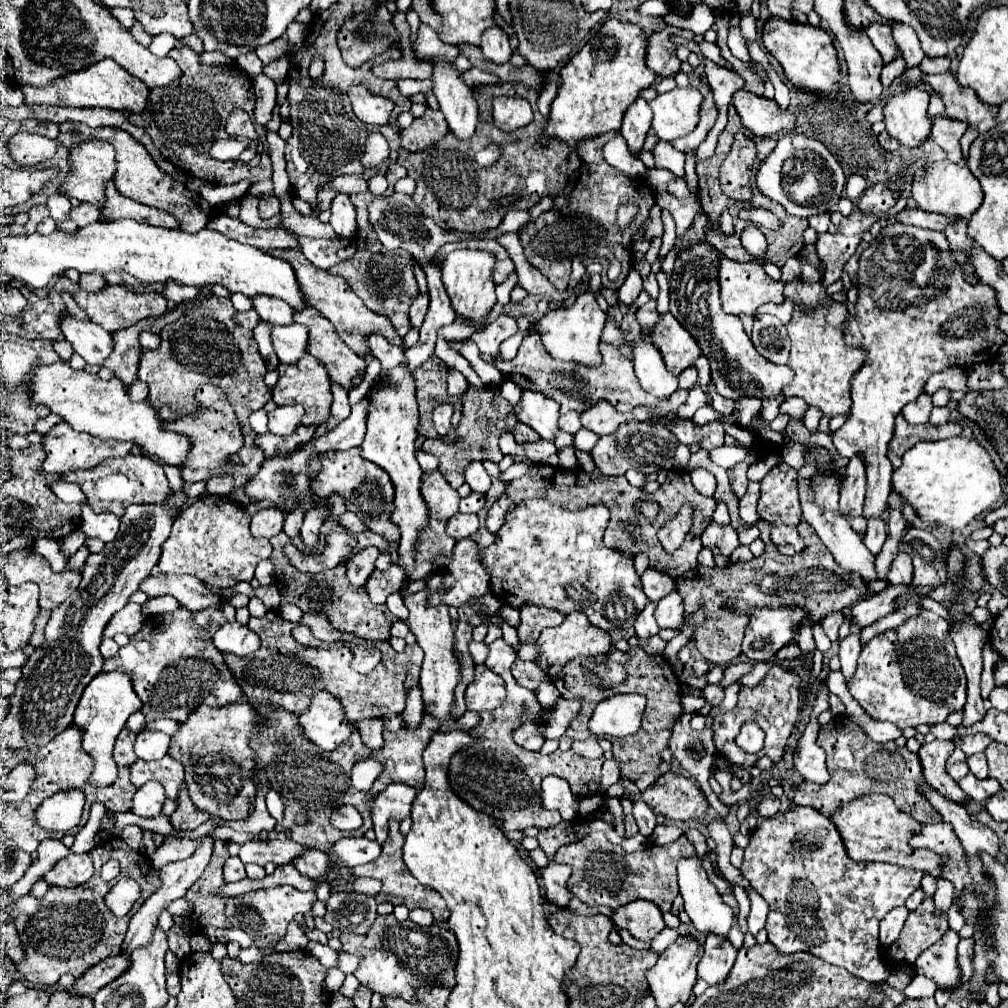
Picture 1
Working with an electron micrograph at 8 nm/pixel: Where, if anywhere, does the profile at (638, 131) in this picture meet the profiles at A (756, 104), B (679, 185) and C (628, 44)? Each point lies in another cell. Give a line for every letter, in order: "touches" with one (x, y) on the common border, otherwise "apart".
A: apart
B: apart
C: touches (626, 110)

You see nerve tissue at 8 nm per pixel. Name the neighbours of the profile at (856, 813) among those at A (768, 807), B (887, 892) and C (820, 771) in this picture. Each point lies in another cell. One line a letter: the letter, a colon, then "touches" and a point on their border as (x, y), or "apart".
A: apart
B: touches (868, 860)
C: apart

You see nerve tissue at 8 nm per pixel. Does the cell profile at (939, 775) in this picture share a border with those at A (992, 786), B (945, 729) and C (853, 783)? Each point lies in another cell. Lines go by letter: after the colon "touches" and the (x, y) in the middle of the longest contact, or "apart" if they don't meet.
A: touches (961, 788)
B: touches (944, 739)
C: touches (922, 769)

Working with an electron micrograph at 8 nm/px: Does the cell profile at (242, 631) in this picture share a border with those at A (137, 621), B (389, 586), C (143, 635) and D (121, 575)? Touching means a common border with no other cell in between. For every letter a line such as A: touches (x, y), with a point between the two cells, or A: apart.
A: apart
B: apart
C: touches (214, 634)
D: apart

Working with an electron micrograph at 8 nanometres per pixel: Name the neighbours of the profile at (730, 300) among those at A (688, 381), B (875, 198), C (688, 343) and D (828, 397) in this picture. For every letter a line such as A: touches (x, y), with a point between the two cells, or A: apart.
A: apart
B: apart
C: apart
D: touches (783, 292)

